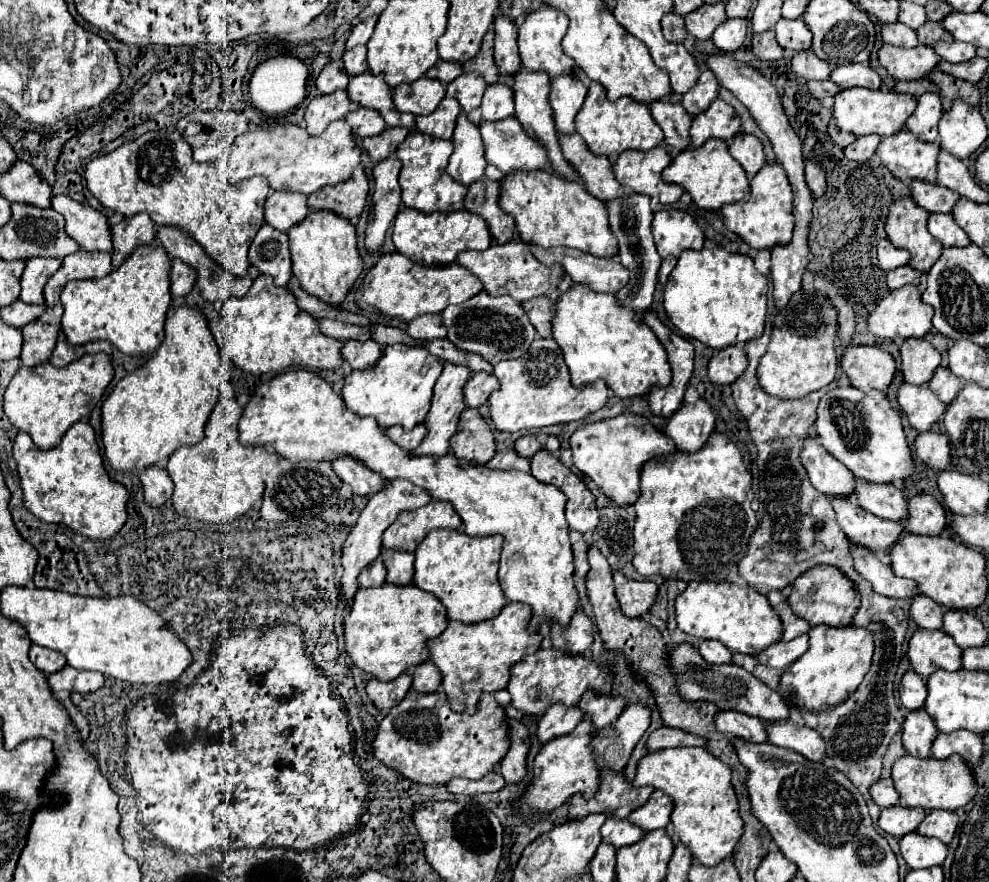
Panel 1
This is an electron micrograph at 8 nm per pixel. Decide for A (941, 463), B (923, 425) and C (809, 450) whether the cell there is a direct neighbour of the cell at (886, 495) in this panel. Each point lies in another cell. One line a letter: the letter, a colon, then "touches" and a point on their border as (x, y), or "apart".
A: apart
B: apart
C: touches (855, 488)

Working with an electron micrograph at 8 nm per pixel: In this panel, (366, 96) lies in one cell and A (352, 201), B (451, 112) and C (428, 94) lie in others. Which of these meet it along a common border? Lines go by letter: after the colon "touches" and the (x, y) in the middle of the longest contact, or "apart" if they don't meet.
A: apart
B: touches (415, 123)
C: touches (398, 109)

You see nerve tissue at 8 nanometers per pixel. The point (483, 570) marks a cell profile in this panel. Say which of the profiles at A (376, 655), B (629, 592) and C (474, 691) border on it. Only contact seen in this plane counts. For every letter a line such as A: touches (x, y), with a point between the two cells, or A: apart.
A: touches (416, 586)
B: apart
C: touches (480, 621)

